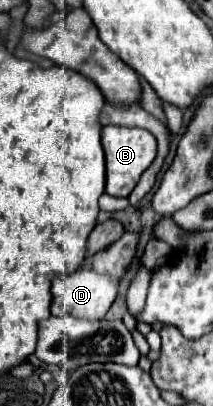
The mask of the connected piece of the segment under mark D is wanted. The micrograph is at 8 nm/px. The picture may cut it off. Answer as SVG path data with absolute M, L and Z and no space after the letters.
M83 265L71 275L61 275L53 281L53 303L51 303L51 313L59 317L79 317L79 319L103 319L109 307L113 305L119 289L119 281L107 275L95 273L91 267Z

